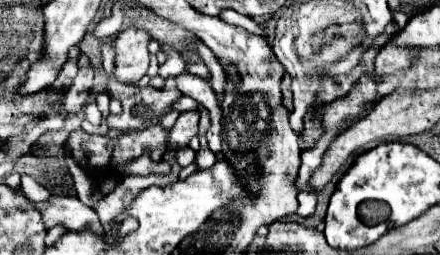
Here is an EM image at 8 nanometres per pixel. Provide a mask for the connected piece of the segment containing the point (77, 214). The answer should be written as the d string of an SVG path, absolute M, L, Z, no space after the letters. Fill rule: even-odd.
M53 195L51 201L39 203L39 209L43 209L43 221L47 227L53 225L65 225L71 231L91 231L93 235L105 235L105 227L99 221L99 215L95 209L81 203L77 197L59 197Z

